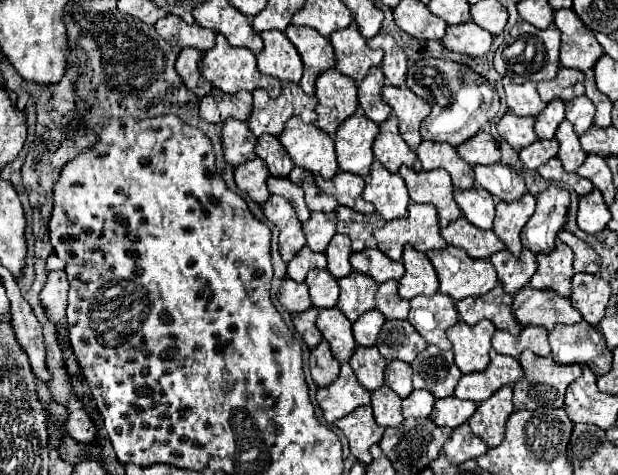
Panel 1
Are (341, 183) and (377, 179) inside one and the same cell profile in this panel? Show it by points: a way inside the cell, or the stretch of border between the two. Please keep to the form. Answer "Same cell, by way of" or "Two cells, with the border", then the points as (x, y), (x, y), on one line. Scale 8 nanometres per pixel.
Two cells, with the border (365, 179), (365, 188), (362, 192), (362, 198), (364, 198), (364, 200), (367, 200), (368, 202), (371, 202), (374, 205), (375, 213)

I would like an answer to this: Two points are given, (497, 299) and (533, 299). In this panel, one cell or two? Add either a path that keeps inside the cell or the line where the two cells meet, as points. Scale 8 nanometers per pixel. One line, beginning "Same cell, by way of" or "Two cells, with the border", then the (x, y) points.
Two cells, with the border (513, 296), (513, 315), (514, 318), (516, 318), (516, 320), (519, 322), (519, 325), (522, 325), (523, 327)

